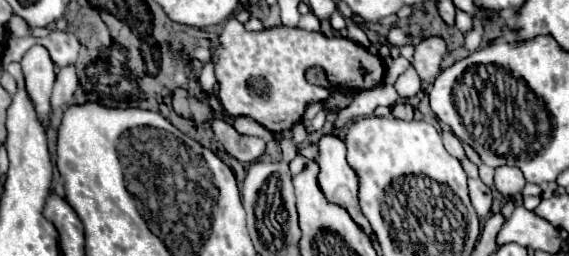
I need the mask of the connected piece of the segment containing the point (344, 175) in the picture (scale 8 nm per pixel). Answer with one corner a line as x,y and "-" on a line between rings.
324,135
320,141
320,155
316,163
320,165
318,183
328,203
336,203
344,207
354,223
370,237
372,229
366,217
362,217
360,205
358,205
358,177
350,169
346,161
346,145
340,137

